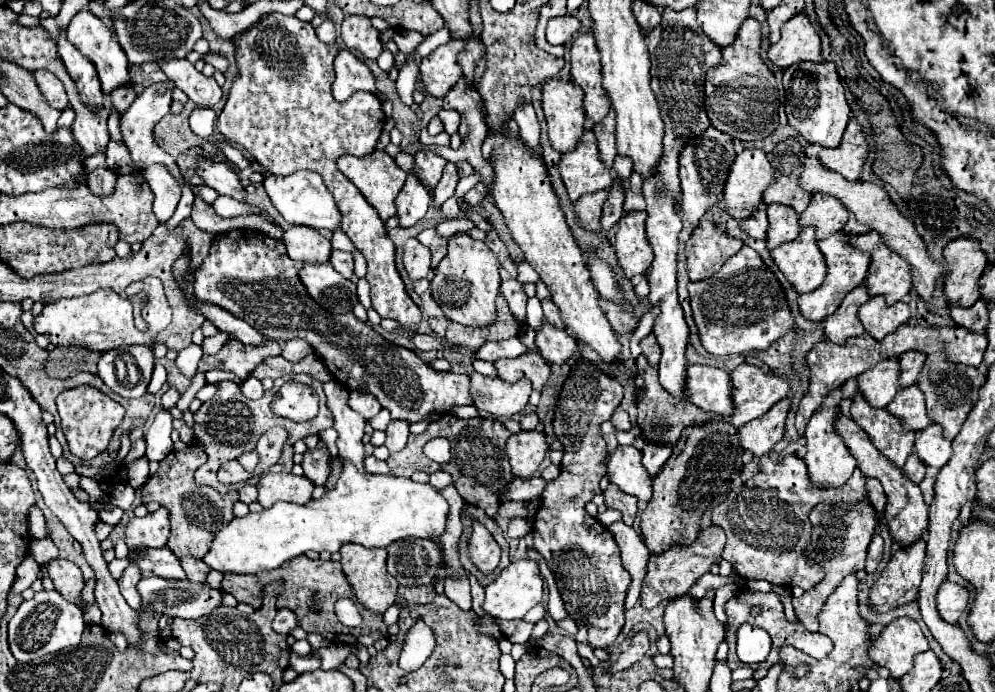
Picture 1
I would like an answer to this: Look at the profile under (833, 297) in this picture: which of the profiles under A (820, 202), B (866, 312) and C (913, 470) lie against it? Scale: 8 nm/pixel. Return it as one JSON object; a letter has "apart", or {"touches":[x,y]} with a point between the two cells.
{"A":{"touches":[829,235]},"B":"apart","C":"apart"}

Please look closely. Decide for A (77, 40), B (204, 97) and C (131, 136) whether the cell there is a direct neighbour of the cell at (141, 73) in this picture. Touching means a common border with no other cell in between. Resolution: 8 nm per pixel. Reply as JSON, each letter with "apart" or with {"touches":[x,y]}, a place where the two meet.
{"A":{"touches":[128,73]},"B":{"touches":[161,70]},"C":{"touches":[153,84]}}

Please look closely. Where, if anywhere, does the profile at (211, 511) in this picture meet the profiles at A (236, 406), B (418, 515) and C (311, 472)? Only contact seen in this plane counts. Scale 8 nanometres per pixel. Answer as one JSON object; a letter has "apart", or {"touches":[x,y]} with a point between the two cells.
{"A":{"touches":[196,470]},"B":{"touches":[214,538]},"C":"apart"}

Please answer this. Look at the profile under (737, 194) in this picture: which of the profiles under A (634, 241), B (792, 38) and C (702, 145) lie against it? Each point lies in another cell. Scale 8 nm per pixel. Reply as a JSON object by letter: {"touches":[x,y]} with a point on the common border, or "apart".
{"A":"apart","B":"apart","C":{"touches":[727,175]}}

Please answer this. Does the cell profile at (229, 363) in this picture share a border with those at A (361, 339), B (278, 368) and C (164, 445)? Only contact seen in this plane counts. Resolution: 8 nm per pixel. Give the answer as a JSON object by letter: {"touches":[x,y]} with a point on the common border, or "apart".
{"A":{"touches":[275,339]},"B":{"touches":[263,361]},"C":"apart"}

